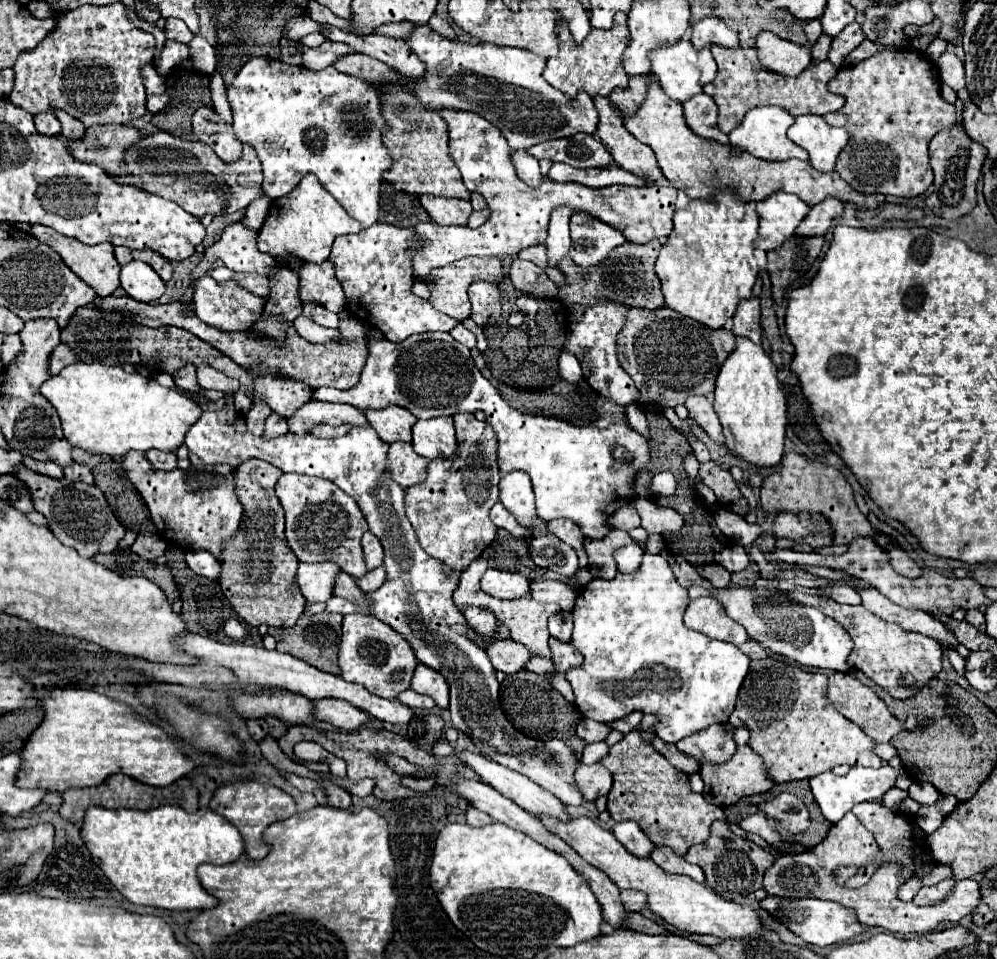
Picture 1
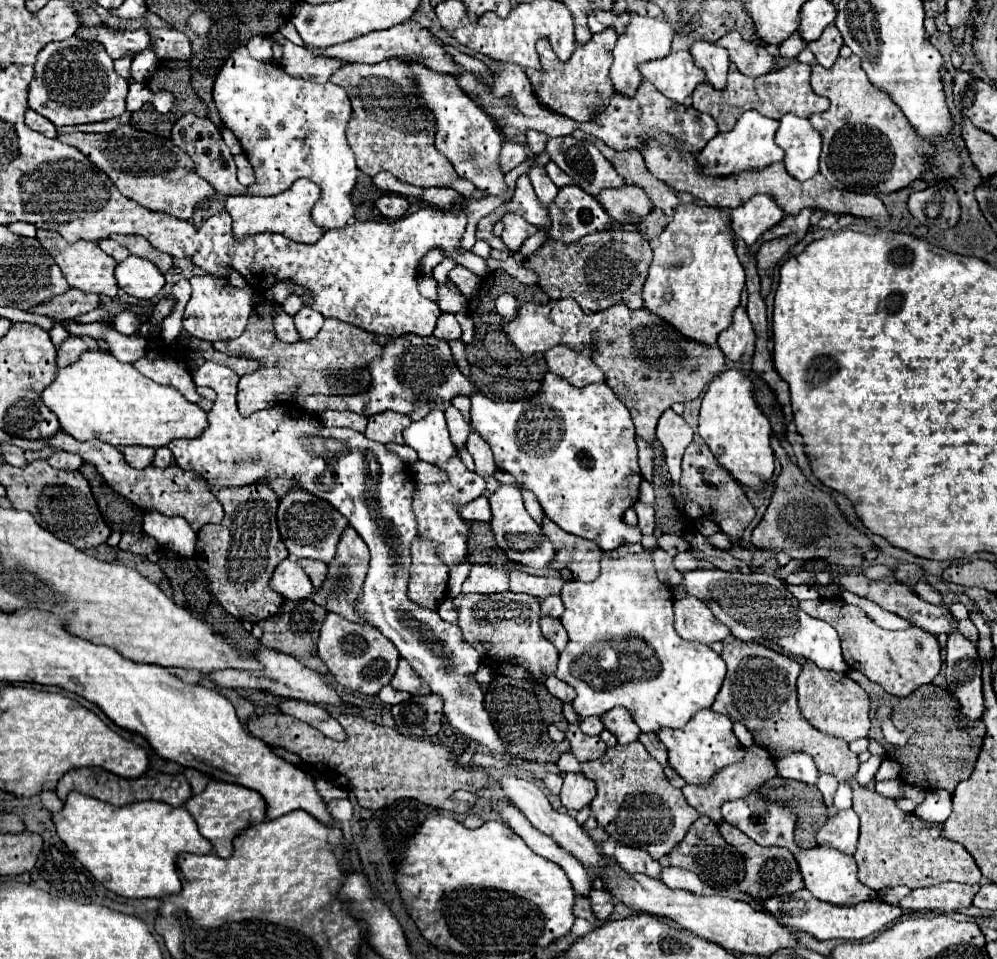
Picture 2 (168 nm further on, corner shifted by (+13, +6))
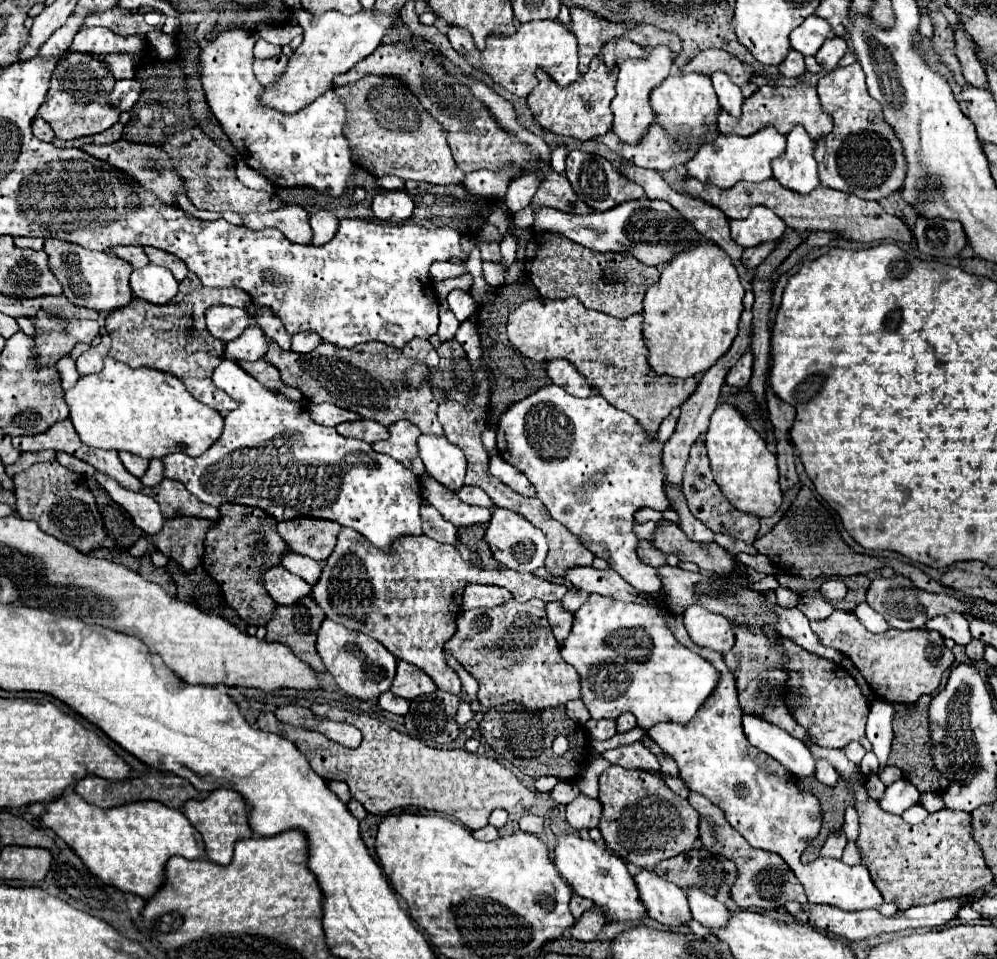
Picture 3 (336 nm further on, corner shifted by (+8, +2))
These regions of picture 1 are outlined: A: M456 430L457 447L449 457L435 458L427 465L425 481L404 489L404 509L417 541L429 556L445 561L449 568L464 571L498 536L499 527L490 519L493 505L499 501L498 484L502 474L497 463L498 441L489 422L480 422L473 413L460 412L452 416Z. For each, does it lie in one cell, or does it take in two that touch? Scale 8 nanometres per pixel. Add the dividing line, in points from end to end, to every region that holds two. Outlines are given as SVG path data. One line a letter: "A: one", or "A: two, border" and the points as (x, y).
A: one

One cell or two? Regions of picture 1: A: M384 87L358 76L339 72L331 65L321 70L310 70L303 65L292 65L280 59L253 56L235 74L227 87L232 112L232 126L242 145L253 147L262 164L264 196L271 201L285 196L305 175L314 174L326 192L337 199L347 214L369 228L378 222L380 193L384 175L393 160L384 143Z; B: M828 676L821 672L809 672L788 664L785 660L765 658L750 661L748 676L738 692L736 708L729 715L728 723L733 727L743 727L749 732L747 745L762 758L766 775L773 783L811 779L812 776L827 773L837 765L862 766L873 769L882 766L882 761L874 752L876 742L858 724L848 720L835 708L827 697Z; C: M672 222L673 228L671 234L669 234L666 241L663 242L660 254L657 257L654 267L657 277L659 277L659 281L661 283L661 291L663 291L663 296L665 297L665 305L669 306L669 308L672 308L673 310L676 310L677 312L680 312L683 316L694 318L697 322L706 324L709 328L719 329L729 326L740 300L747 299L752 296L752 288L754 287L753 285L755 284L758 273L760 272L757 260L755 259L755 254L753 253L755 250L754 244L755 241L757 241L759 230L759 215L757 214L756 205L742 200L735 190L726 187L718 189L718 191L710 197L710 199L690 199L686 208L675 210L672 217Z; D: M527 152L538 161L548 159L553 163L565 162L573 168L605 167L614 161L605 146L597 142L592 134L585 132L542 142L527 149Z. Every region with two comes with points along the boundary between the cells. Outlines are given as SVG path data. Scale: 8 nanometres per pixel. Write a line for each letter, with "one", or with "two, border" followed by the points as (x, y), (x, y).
A: one
B: one
C: one
D: one

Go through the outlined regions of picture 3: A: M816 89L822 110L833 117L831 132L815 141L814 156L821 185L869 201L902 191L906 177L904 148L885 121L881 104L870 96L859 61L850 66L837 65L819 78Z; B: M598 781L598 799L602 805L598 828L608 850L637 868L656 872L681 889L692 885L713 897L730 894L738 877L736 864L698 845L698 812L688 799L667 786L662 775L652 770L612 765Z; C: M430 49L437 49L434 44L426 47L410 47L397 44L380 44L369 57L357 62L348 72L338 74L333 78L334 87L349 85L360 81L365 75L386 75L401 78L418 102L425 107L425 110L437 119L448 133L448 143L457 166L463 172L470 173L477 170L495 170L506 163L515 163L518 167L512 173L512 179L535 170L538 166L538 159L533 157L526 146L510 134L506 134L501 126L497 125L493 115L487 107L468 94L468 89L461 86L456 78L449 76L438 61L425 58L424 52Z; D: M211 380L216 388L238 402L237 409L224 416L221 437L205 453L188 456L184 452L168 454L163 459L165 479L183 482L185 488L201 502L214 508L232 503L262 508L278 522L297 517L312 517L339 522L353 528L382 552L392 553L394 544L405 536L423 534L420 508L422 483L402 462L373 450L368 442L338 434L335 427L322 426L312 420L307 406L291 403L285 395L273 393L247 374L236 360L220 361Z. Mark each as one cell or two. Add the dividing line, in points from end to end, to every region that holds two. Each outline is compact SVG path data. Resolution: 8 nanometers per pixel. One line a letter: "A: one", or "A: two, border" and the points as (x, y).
A: one
B: two, border (698, 845), (662, 860), (654, 870)
C: one
D: one

